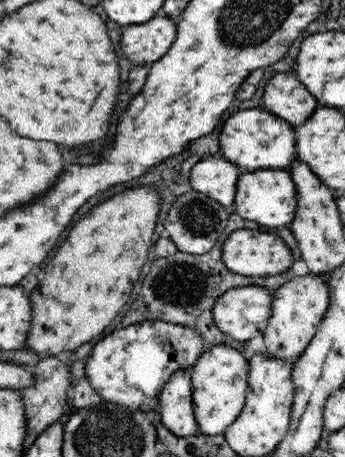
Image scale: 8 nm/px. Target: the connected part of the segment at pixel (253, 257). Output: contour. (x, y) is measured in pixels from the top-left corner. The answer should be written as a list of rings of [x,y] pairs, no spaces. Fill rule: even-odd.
[[[241,229],[232,232],[222,249],[224,266],[242,276],[278,276],[291,270],[294,264],[292,251],[276,233]]]

